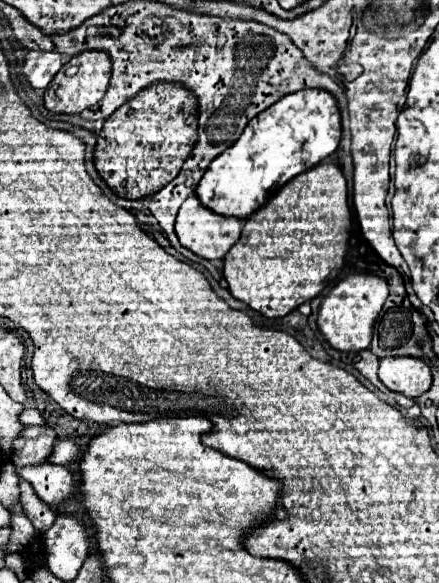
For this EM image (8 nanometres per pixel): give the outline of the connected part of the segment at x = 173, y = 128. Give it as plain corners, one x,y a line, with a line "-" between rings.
156,82
142,88
102,126
94,150
94,166
122,198
144,198
172,182
196,144
198,100
182,84

